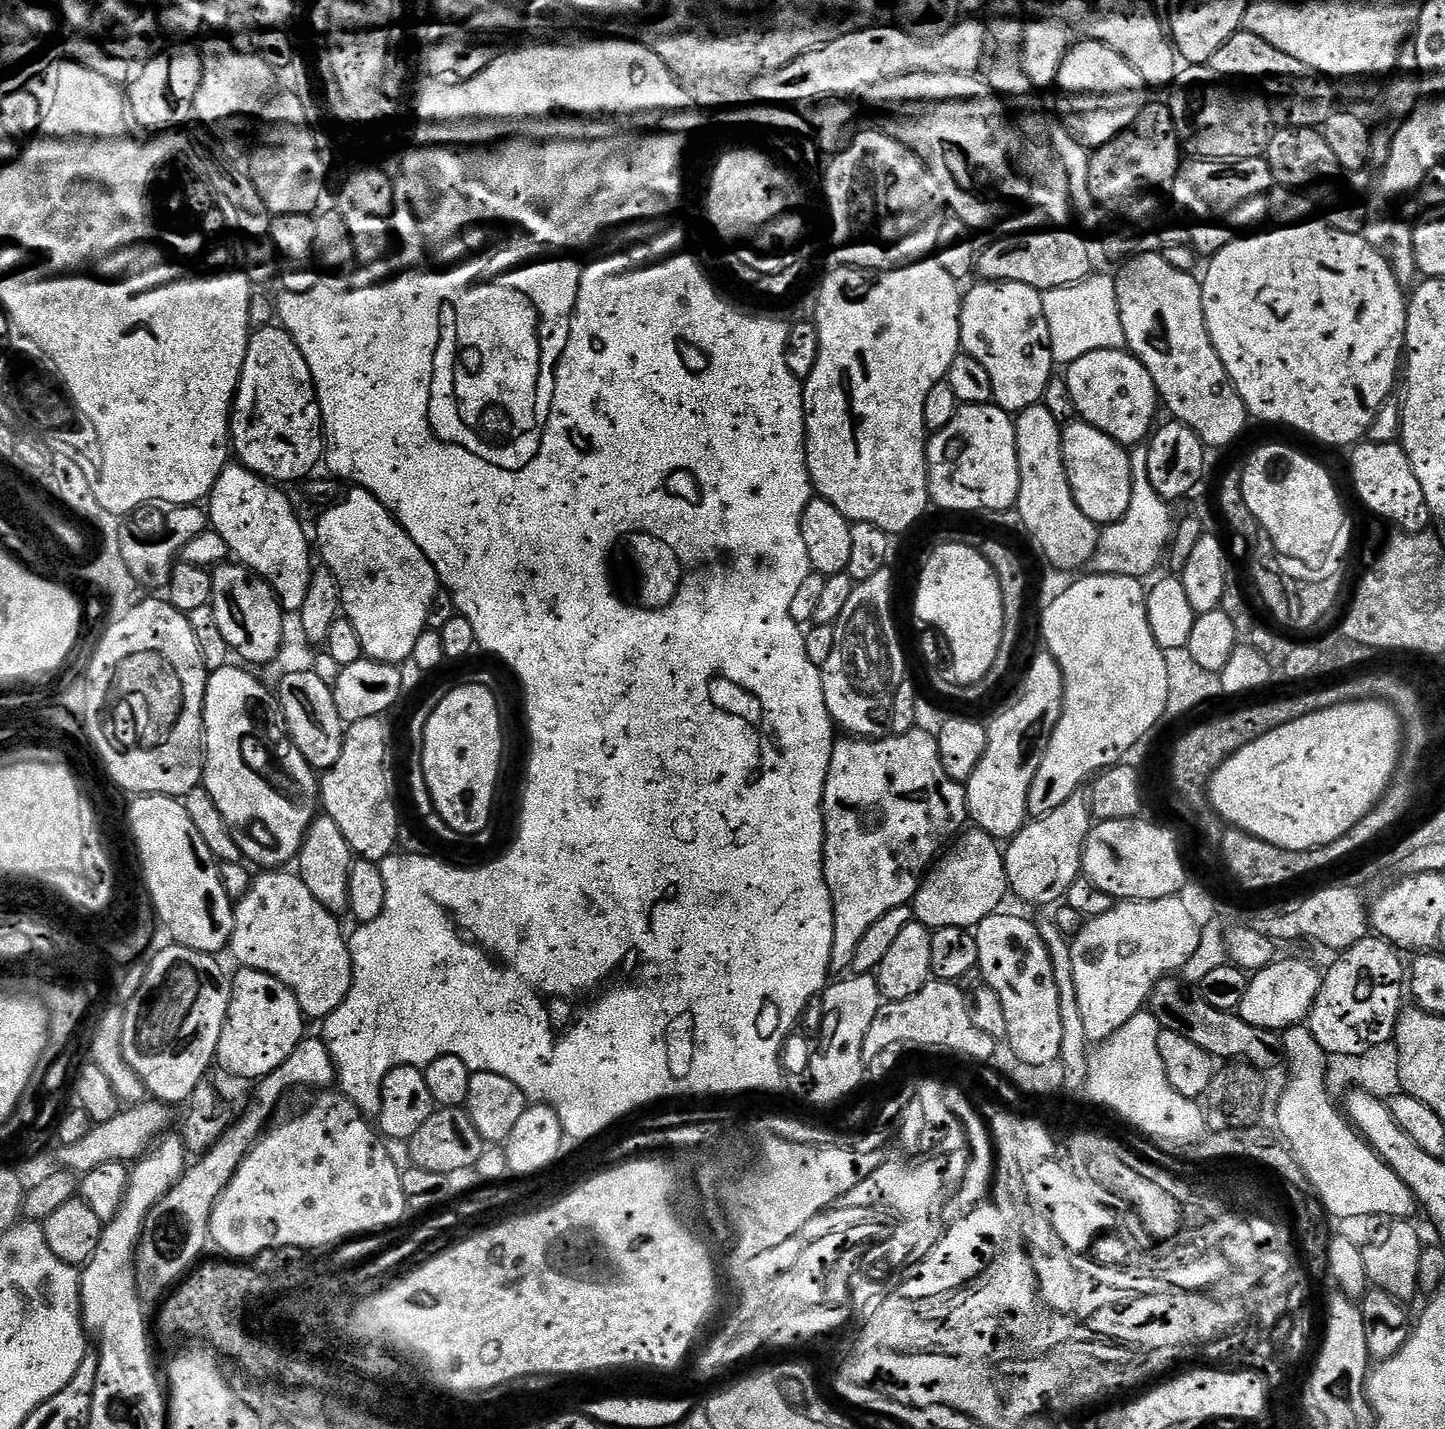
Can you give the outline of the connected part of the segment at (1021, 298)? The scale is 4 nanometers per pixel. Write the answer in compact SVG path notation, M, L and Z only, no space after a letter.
M1013 280L1003 282L979 282L963 293L960 301L960 346L973 356L990 374L992 400L997 408L1009 414L1019 414L1041 403L1048 384L1054 378L1054 361L1050 346L1050 330L1044 313L1044 298L1037 288L1019 284Z

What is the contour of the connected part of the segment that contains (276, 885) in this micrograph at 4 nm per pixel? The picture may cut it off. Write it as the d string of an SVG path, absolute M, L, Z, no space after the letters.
M264 870L253 879L245 896L235 901L232 914L232 939L230 953L240 968L253 968L265 972L282 982L294 994L305 1017L323 1018L344 1001L352 981L352 959L348 957L348 941L340 933L340 924L335 915L323 908L300 881L295 871Z

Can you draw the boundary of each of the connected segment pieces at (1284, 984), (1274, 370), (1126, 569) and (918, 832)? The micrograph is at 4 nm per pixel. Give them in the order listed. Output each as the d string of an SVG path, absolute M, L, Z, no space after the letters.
M1277 958L1249 979L1238 1015L1252 1030L1269 1028L1270 1031L1279 1033L1285 1028L1297 1027L1301 1022L1307 1021L1312 1003L1316 1001L1321 979L1321 973L1316 973L1304 960Z
M1301 222L1291 226L1276 226L1273 232L1260 232L1237 238L1217 252L1207 261L1208 269L1202 275L1200 293L1202 294L1202 310L1206 330L1212 339L1214 350L1226 370L1228 379L1236 387L1236 393L1248 408L1249 417L1265 420L1268 424L1285 424L1288 428L1297 428L1324 444L1355 445L1363 441L1368 427L1376 420L1376 408L1380 408L1388 400L1392 387L1397 387L1398 377L1402 372L1402 353L1404 347L1404 331L1408 321L1406 292L1400 289L1392 268L1383 260L1377 249L1368 245L1361 235L1342 234L1335 228L1324 224Z
M1149 491L1147 493L1148 500L1144 500L1138 506L1129 508L1128 513L1118 522L1107 525L1101 531L1098 538L1098 546L1092 555L1091 571L1097 576L1134 576L1137 578L1145 578L1155 570L1159 564L1165 559L1166 553L1169 551L1170 545L1174 539L1174 519L1172 520L1172 512L1169 501L1163 500L1157 492Z
M916 726L910 732L891 734L884 739L843 739L837 739L832 745L823 806L824 880L828 883L834 910L834 942L830 954L833 973L847 973L851 969L854 950L862 934L866 934L886 910L894 910L913 899L926 869L965 827L964 820L966 824L968 816L965 785L949 778L940 761L940 741L933 733L931 736Z

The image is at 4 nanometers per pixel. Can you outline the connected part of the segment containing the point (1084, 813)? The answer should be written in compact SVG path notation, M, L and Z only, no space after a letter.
M1073 798L1062 802L1050 814L1032 818L1025 823L1017 836L1003 849L1005 878L1011 895L1025 900L1028 904L1048 904L1061 899L1068 887L1081 875L1080 849L1088 831L1092 828L1094 817L1085 801Z

